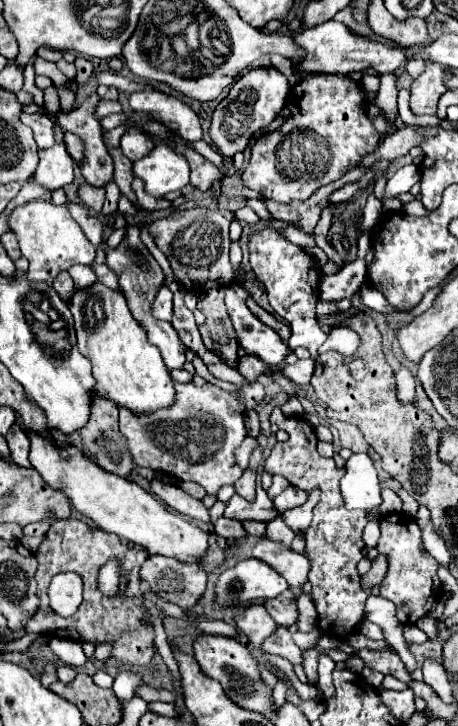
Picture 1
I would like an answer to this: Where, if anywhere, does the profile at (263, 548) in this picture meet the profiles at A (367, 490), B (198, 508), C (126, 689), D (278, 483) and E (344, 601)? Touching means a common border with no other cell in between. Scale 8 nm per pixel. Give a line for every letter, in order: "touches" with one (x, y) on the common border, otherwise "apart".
A: apart
B: apart
C: apart
D: apart
E: touches (310, 567)

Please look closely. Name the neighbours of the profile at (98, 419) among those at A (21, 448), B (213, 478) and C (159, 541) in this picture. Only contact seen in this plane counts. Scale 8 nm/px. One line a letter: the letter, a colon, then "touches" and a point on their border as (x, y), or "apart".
A: apart
B: touches (125, 439)
C: touches (91, 460)

